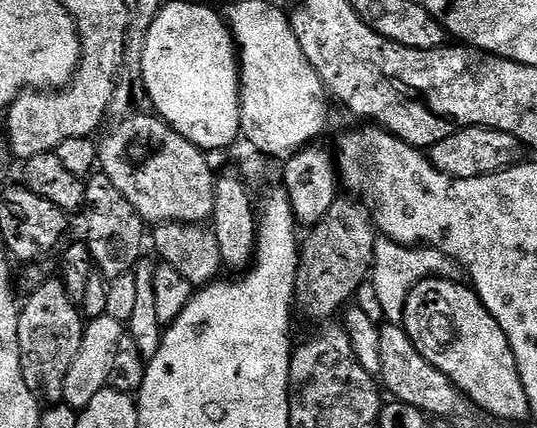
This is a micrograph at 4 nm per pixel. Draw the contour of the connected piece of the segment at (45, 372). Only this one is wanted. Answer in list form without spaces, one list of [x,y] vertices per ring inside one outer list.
[[[49,277],[31,295],[19,309],[17,321],[17,341],[21,353],[21,369],[25,385],[43,405],[63,403],[65,393],[65,373],[73,365],[73,357],[81,346],[85,326],[85,316],[80,304],[72,301],[65,289],[62,278]]]

